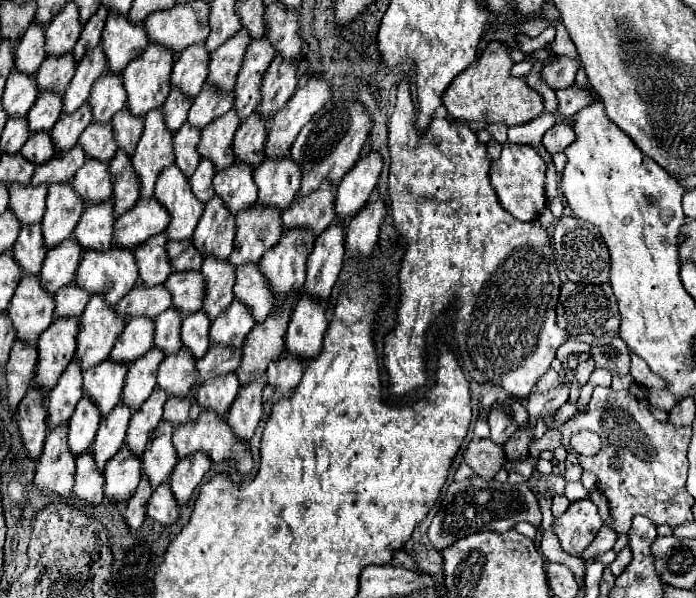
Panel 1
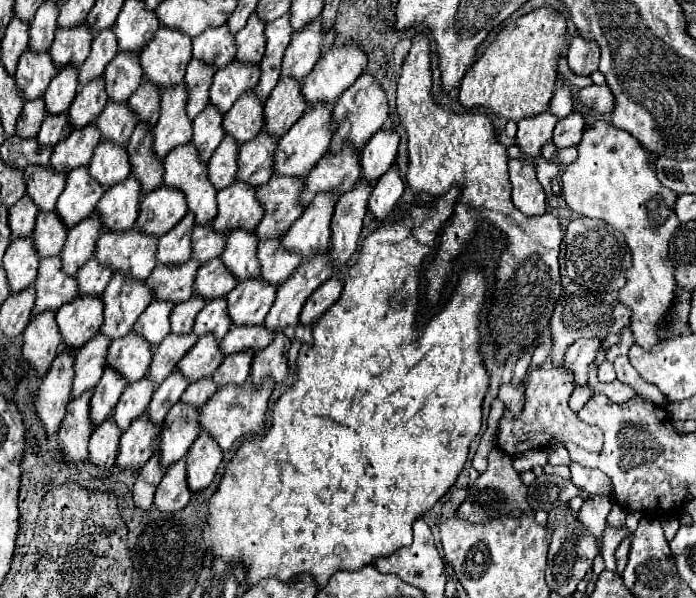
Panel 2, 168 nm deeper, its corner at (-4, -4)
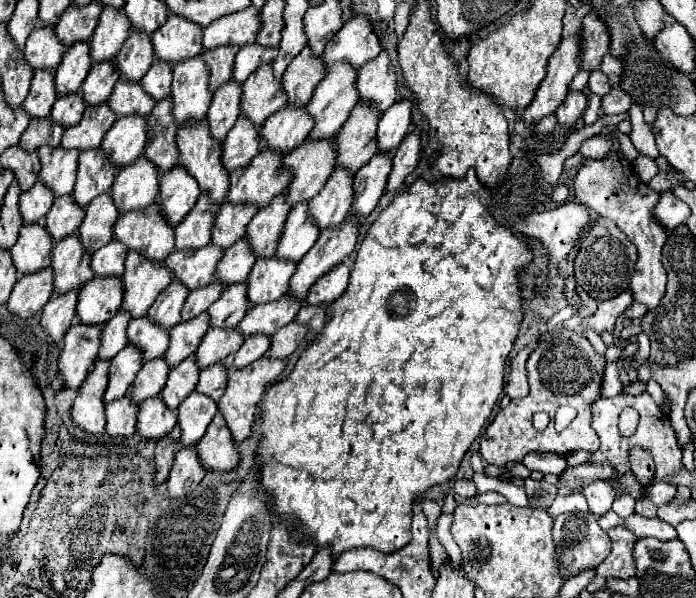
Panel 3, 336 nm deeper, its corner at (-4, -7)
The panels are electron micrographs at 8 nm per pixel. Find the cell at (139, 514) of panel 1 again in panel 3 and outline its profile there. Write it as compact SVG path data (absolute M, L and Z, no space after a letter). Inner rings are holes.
M174 426L174 430L170 434L166 434L164 438L160 438L156 442L154 458L156 458L158 472L154 476L154 486L160 486L168 478L170 468L172 468L172 462L174 462L176 448L178 448L178 438L180 438L180 432L178 432L178 426Z

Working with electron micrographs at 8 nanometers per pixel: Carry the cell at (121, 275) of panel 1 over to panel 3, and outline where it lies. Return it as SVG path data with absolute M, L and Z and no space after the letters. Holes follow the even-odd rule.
M150 204L146 212L120 216L114 224L114 236L150 260L164 260L174 250L174 228L162 220L158 204Z

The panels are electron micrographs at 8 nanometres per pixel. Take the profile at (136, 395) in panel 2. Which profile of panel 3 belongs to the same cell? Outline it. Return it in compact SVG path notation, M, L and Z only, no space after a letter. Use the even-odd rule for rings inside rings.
M166 358L148 360L132 384L132 392L130 392L132 400L140 404L146 398L158 396L168 380L168 372L170 372L170 366L166 364Z

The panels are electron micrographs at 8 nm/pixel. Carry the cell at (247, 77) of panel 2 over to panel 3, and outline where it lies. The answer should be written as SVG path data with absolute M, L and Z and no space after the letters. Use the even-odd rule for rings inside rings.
M260 44L242 46L240 52L236 54L234 76L232 76L232 78L242 84L258 66L270 64L276 54L278 54L278 48L262 48Z

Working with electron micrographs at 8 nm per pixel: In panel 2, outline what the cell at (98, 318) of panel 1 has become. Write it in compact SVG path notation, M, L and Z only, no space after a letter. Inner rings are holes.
M120 273L114 275L102 293L104 323L100 333L110 341L126 337L150 301L152 295L144 281L130 281Z

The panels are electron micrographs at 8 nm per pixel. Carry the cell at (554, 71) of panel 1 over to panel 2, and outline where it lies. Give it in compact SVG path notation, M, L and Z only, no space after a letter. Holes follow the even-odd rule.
M574 37L574 41L570 43L566 61L572 73L576 75L592 75L598 69L598 45L594 41L584 41L582 37Z

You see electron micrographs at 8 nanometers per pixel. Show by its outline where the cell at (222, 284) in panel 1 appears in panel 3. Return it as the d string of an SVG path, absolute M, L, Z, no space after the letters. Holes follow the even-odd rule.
M286 192L258 212L246 228L246 238L252 244L252 250L258 258L272 258L278 248L278 236L282 234L282 224L292 208L286 208Z

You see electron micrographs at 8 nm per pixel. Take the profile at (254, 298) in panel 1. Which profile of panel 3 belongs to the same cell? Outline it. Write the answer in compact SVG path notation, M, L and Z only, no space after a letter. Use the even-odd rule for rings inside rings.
M298 204L298 208L292 208L282 238L278 242L278 250L276 250L276 258L282 260L294 260L300 262L302 256L314 246L314 242L318 240L320 232L318 228L314 228L314 224L310 224L310 216L306 216L306 204Z

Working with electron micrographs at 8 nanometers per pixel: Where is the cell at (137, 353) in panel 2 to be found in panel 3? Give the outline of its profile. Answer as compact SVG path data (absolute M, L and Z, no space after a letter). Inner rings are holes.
M148 316L130 320L128 324L128 342L138 346L144 352L144 362L156 356L164 356L168 348L168 330L158 328Z

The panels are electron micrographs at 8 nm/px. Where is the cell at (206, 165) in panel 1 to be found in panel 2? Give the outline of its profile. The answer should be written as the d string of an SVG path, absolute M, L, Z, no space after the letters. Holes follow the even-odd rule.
M224 137L208 161L208 179L216 191L234 183L236 157L238 157L238 145L234 143L232 137Z

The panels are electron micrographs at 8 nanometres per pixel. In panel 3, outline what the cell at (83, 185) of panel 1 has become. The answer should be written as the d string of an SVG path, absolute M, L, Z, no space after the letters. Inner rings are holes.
M146 116L118 118L102 140L102 150L106 152L106 158L112 160L118 168L132 164L144 152L146 130L148 130Z

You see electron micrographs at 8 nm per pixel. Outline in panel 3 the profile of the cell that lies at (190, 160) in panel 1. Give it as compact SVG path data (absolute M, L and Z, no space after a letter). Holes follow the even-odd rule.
M236 80L222 84L222 88L218 88L214 92L214 98L212 98L206 118L210 122L212 136L220 142L224 142L226 134L230 132L230 128L238 120L240 96L242 96L242 84L238 84Z

